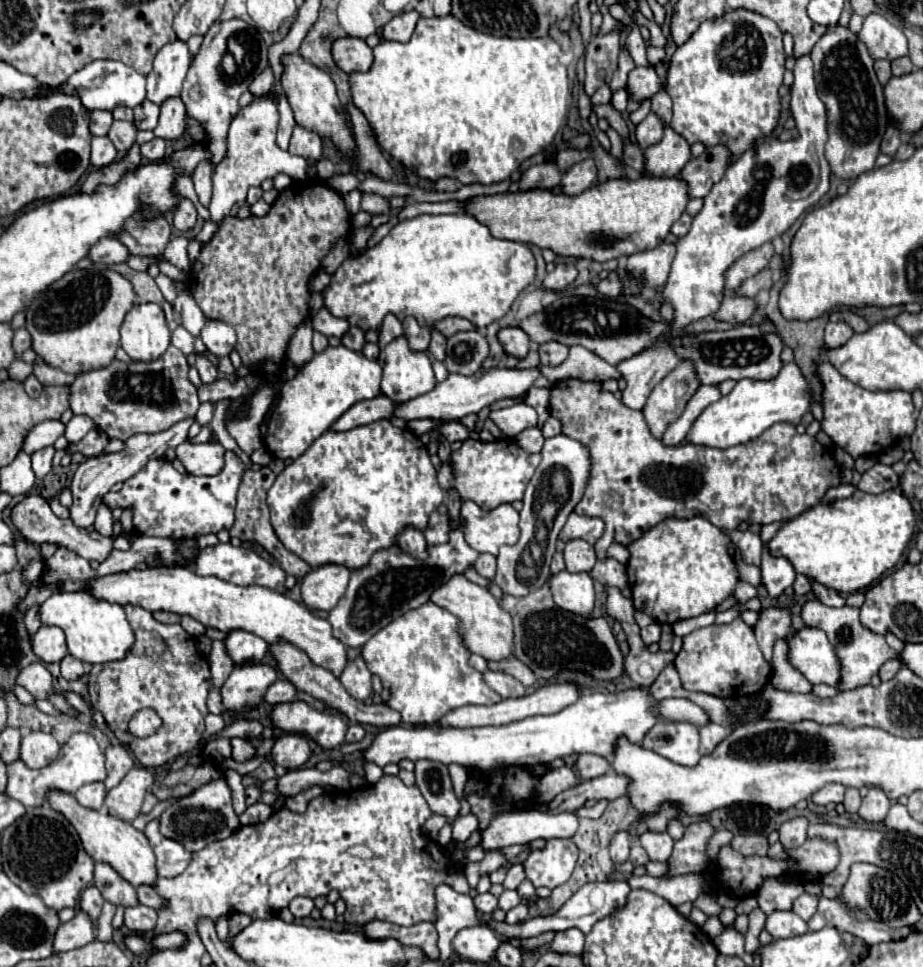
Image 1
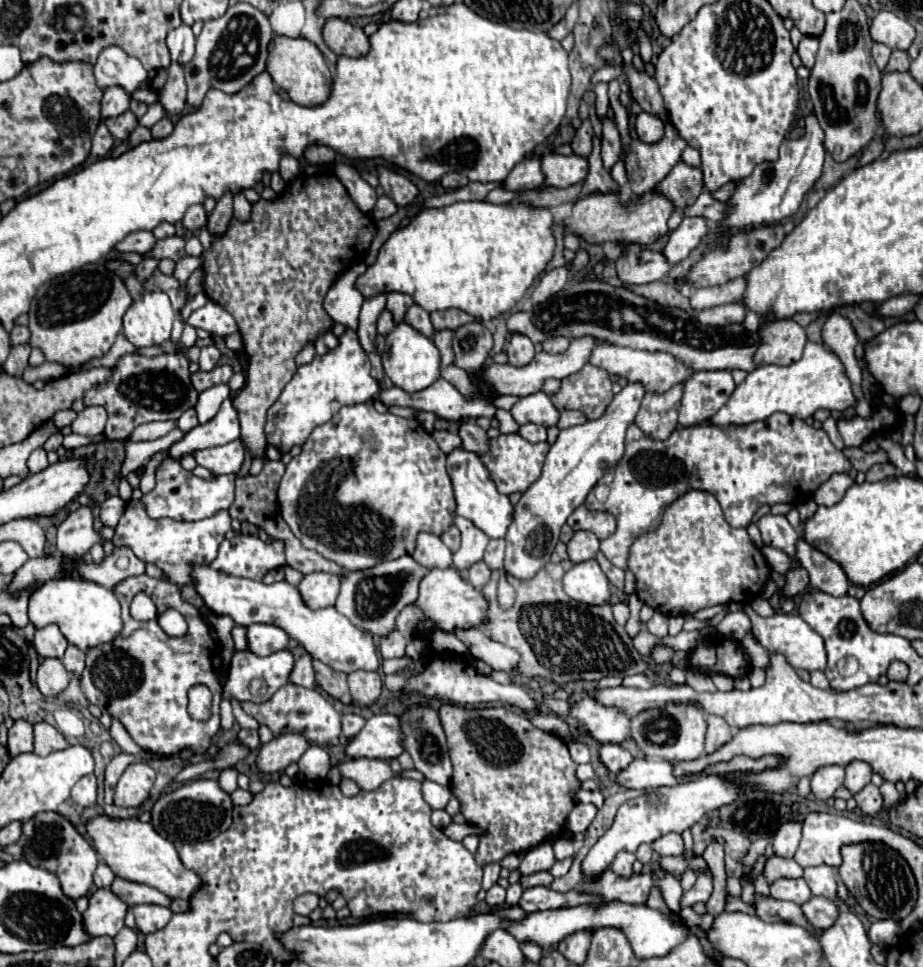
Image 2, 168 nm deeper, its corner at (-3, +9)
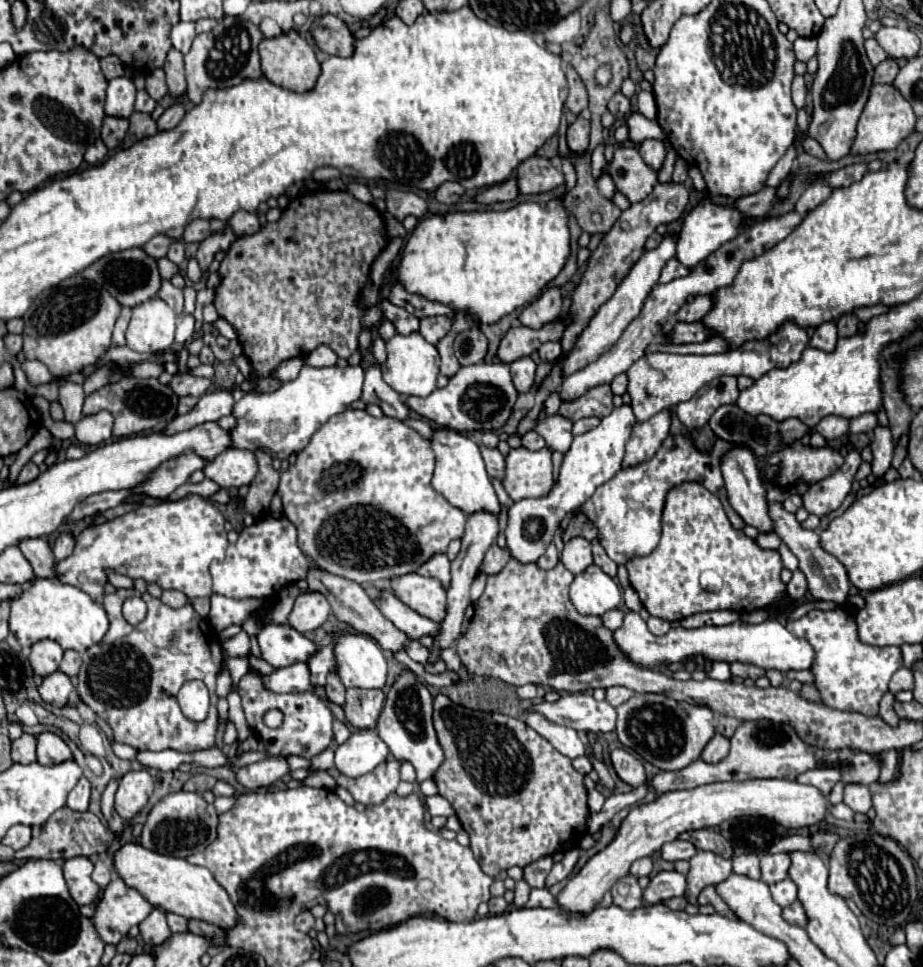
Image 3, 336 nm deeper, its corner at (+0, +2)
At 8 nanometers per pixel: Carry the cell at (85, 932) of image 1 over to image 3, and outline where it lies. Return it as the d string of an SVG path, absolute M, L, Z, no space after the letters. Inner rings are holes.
M119 876L109 882L97 904L93 924L105 944L119 944L131 926L141 924L155 906Z

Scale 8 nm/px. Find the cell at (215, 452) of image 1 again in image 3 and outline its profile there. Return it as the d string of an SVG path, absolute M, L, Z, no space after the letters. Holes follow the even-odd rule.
M229 448L213 462L209 462L203 472L207 478L217 482L221 488L241 488L251 484L257 474L257 456L251 450Z

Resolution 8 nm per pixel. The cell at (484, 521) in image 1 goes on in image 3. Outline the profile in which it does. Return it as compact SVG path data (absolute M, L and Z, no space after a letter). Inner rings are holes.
M433 428L433 436L429 444L435 456L435 474L431 480L433 488L439 494L443 494L453 506L461 508L467 514L473 514L479 510L489 510L493 514L499 514L499 500L485 472L483 456L477 442L471 436L451 428Z

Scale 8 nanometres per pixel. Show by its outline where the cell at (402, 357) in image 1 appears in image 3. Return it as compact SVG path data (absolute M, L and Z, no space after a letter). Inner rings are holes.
M411 332L407 336L395 334L391 340L387 340L387 352L389 356L383 366L383 380L395 392L405 394L405 396L429 396L437 388L439 352L419 332Z

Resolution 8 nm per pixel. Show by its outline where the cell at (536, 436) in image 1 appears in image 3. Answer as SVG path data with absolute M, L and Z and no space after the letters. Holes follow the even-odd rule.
M527 432L523 438L521 438L521 442L523 442L523 446L527 448L527 450L541 450L541 448L545 448L547 444L545 444L545 440L537 434L537 432Z

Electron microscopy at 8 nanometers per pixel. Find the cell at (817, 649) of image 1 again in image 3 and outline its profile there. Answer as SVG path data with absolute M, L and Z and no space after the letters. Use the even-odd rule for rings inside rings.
M625 612L621 628L613 632L615 644L633 660L633 664L641 664L645 668L657 668L657 666L669 666L675 662L681 662L685 658L703 656L705 660L717 662L723 660L727 664L731 662L743 662L743 664L755 664L759 668L775 668L779 672L787 670L809 670L813 662L813 648L807 640L795 638L777 618L765 620L761 624L745 624L741 620L727 624L727 626L701 626L695 630L687 628L671 628L665 636L653 636L647 628L647 622L637 612Z

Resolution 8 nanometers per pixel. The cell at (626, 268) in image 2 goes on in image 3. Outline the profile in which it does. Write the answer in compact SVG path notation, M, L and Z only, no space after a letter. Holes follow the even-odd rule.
M669 260L667 262L667 266L663 268L663 272L661 272L661 278L659 278L659 282L661 284L665 284L665 282L671 282L671 280L675 280L675 278L681 278L681 276L687 276L691 272L691 268L685 268L679 260Z

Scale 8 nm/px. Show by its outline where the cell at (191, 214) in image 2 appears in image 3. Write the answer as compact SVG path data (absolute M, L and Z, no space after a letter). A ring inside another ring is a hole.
M193 220L183 234L183 242L203 242L211 236L211 228L207 220Z

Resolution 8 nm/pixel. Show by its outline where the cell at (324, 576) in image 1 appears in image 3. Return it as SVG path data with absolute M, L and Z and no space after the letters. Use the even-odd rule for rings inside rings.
M319 592L301 594L295 600L295 606L289 614L287 624L291 628L295 628L297 632L311 632L311 630L317 630L319 626L323 626L323 622L327 620L329 614L331 614L331 606L323 594L319 594Z

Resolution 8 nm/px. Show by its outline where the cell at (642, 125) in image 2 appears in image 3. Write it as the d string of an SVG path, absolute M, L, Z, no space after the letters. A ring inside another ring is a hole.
M645 140L639 146L639 152L641 152L645 164L649 164L649 168L657 168L657 170L663 166L663 160L667 156L667 148L665 148L663 140Z

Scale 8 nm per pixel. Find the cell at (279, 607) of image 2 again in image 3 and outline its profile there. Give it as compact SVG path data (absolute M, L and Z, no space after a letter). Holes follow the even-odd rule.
M343 634L335 640L337 674L345 688L377 690L385 686L387 662L377 642L363 634Z

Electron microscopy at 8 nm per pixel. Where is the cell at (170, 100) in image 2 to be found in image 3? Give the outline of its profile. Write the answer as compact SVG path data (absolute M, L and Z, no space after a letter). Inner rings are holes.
M171 48L167 52L167 60L163 66L165 74L167 74L167 86L169 86L169 94L171 96L181 96L187 90L187 82L185 82L185 70L183 70L183 54L177 52L175 48Z

